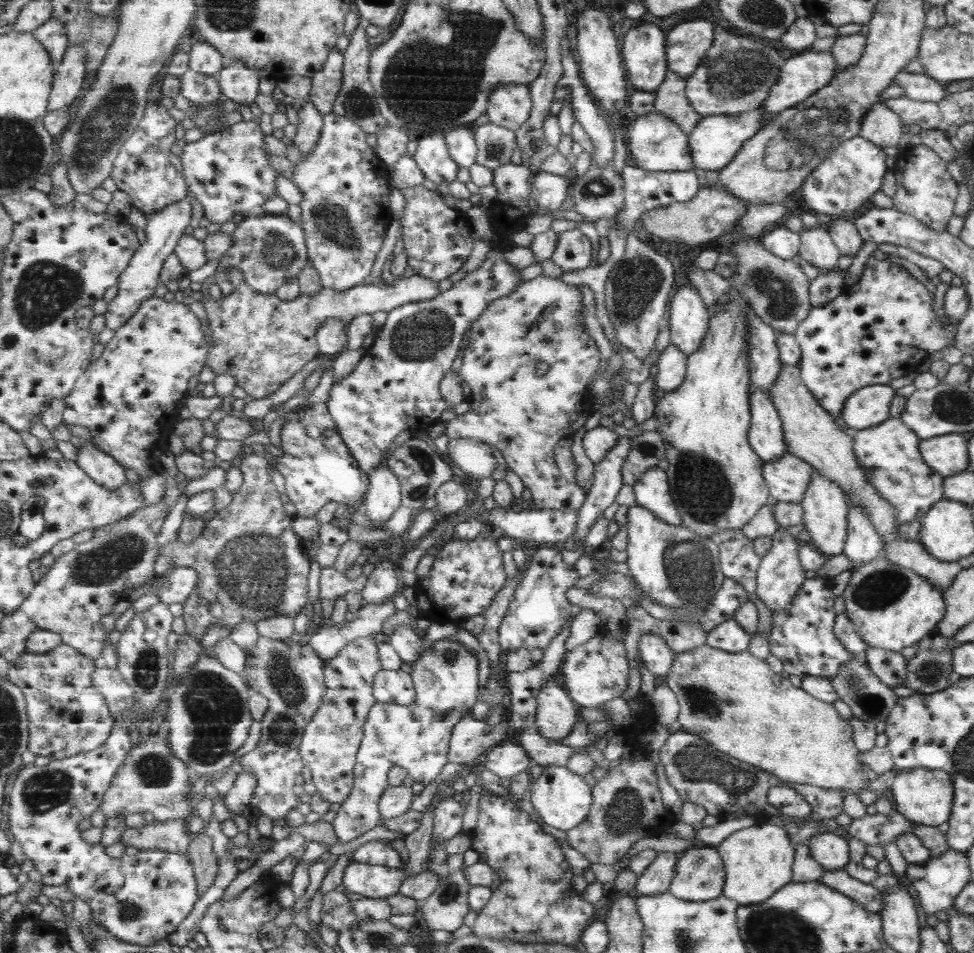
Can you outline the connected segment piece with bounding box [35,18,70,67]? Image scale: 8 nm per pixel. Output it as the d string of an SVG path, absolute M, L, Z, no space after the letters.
M52 18L36 30L35 34L38 40L46 46L46 50L50 50L55 66L60 66L70 48L70 32L66 28L65 22L58 18Z

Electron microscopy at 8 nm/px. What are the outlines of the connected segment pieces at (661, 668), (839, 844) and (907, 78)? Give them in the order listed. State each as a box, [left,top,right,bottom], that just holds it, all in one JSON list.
[[639,632,677,682],[807,834,851,871],[894,69,947,102]]

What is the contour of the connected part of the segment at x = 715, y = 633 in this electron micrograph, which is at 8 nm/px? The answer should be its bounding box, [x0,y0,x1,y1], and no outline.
[706,618,752,653]

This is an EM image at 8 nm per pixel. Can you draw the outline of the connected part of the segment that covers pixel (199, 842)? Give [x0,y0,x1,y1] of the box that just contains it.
[188,831,221,895]

